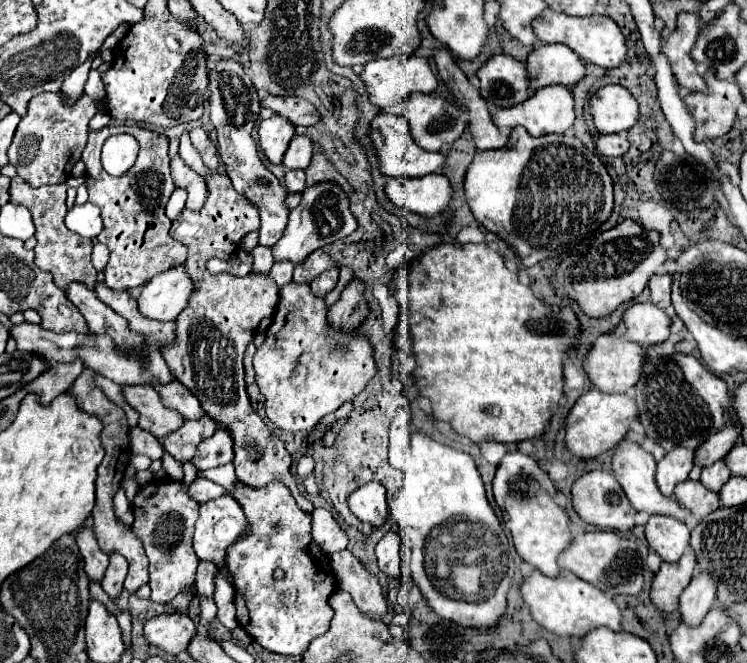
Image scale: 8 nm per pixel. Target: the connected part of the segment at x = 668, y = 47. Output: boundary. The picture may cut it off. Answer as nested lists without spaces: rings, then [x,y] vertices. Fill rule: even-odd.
[[[680,13],[678,27],[668,37],[666,45],[662,47],[672,63],[672,71],[676,79],[680,79],[680,87],[688,91],[704,91],[706,81],[696,71],[696,61],[692,59],[692,47],[700,35],[700,17],[698,13]]]

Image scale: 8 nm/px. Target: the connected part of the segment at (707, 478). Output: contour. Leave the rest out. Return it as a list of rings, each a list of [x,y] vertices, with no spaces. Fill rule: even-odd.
[[[720,459],[716,463],[712,463],[710,467],[704,467],[702,469],[702,475],[700,475],[700,481],[704,483],[704,487],[708,487],[710,491],[720,491],[720,487],[730,479],[730,469],[726,467],[726,463]]]

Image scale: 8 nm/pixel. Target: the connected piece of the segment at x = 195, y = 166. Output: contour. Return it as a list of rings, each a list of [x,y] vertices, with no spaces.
[[[183,134],[179,138],[179,155],[184,162],[203,178],[209,173],[209,169],[204,165],[199,153],[193,147],[189,134]]]

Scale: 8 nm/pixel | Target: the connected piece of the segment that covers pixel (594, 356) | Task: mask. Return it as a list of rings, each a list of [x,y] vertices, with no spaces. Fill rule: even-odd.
[[[600,335],[594,341],[590,353],[586,355],[584,369],[586,369],[592,385],[598,387],[600,391],[604,391],[604,393],[626,393],[644,375],[642,367],[646,363],[646,351],[648,351],[648,347],[644,347],[640,343],[634,343],[634,341],[628,341],[622,337],[614,337],[614,335]]]

